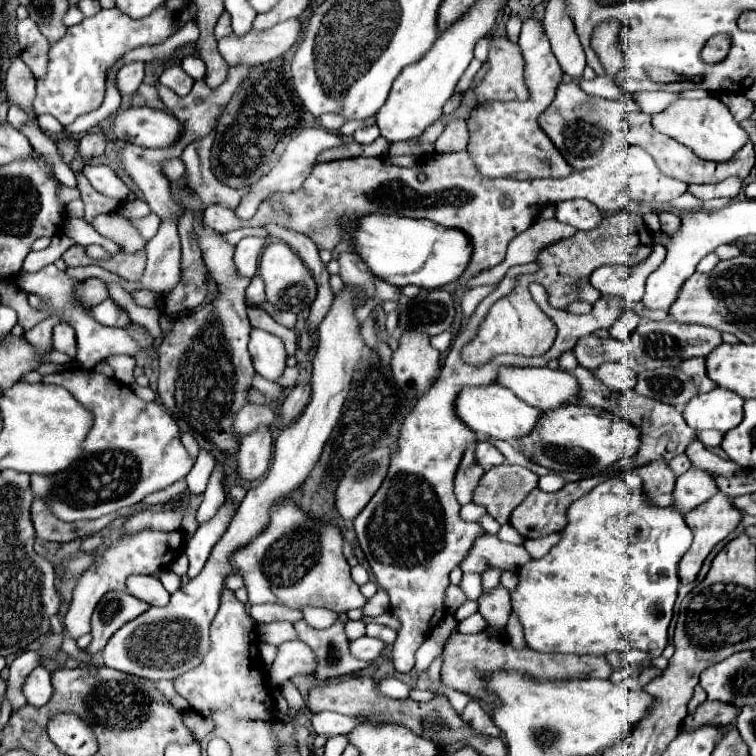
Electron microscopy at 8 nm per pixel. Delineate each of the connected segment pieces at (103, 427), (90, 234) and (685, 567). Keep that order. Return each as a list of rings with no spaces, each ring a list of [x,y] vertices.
[[[63,370],[57,374],[43,376],[45,384],[57,384],[67,388],[81,404],[85,404],[95,414],[95,424],[85,438],[85,452],[81,458],[77,458],[65,472],[59,472],[57,476],[37,476],[31,474],[31,488],[37,498],[45,498],[51,512],[61,520],[93,520],[101,518],[109,512],[115,512],[125,506],[133,506],[141,502],[147,494],[167,488],[169,484],[177,482],[179,478],[185,478],[189,470],[193,468],[195,460],[189,456],[185,446],[181,444],[179,426],[173,420],[173,416],[159,406],[157,402],[143,402],[133,394],[131,388],[125,384],[119,384],[113,378],[107,378],[95,370]]]
[[[67,218],[65,226],[63,226],[63,232],[65,232],[71,240],[75,240],[75,244],[81,244],[81,246],[99,244],[99,246],[103,246],[103,248],[105,248],[107,252],[111,252],[111,254],[121,252],[121,246],[119,246],[119,244],[115,244],[113,240],[101,236],[91,224],[87,224],[87,222],[81,220],[81,218]]]
[[[717,492],[711,500],[707,500],[707,502],[701,504],[701,506],[697,506],[697,510],[685,514],[685,522],[687,522],[687,526],[689,526],[691,532],[693,532],[693,544],[691,544],[691,548],[687,550],[687,554],[685,554],[685,556],[681,558],[681,562],[679,562],[679,578],[681,578],[683,584],[695,580],[695,576],[699,574],[699,570],[701,570],[705,558],[707,558],[709,552],[713,550],[713,546],[715,546],[717,542],[725,540],[725,538],[737,528],[737,524],[741,522],[741,518],[743,518],[743,512],[737,510],[735,504],[733,504],[733,498],[727,496],[727,494],[723,494],[723,492]]]

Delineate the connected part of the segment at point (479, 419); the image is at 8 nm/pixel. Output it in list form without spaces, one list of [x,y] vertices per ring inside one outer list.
[[[501,384],[481,386],[481,388],[463,388],[457,396],[457,416],[477,434],[485,434],[491,438],[507,440],[511,444],[519,442],[523,436],[531,434],[535,426],[539,424],[543,412],[535,406],[525,404],[521,398],[517,398],[509,388]]]

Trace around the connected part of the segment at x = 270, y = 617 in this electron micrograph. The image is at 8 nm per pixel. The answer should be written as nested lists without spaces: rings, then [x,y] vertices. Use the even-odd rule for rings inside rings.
[[[261,604],[261,606],[251,606],[249,614],[255,622],[279,622],[279,620],[287,620],[287,622],[297,622],[303,618],[301,612],[297,610],[289,610],[285,606],[277,606],[277,604]]]

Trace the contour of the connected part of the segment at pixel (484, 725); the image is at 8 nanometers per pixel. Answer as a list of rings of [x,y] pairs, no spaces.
[[[471,700],[461,716],[473,730],[487,736],[499,736],[499,728],[493,724],[493,718],[487,714],[483,704],[479,700]]]

